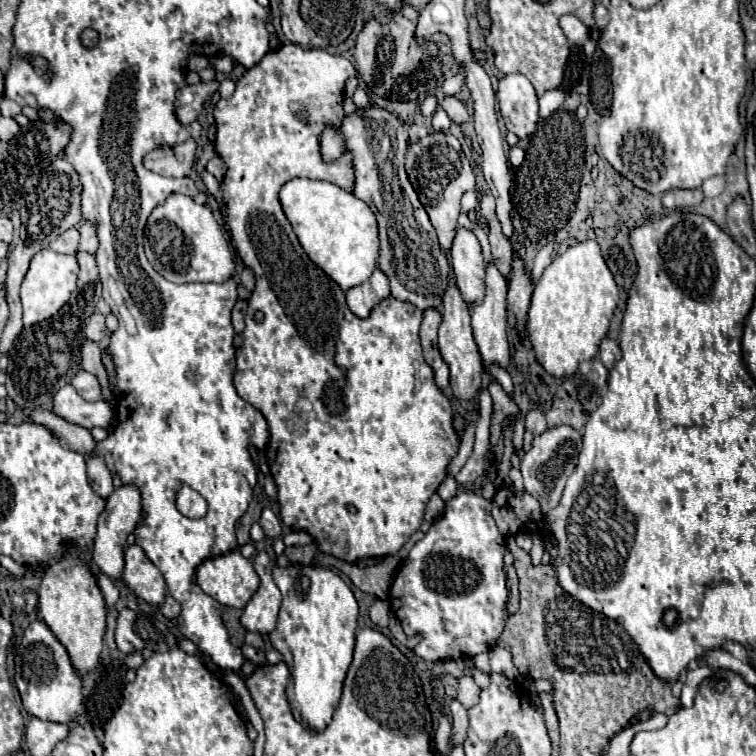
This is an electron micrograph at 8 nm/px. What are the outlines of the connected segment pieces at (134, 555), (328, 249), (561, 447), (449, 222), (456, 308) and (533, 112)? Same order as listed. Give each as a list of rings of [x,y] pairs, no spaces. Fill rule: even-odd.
[[[136,543],[126,547],[124,559],[124,581],[128,583],[128,587],[146,603],[160,605],[166,597],[166,581],[160,571],[148,561],[144,551]]]
[[[292,179],[280,189],[280,203],[306,255],[328,277],[332,277],[342,287],[342,291],[368,281],[368,277],[376,269],[376,259],[378,259],[378,227],[376,227],[376,217],[372,209],[364,201],[360,201],[358,197],[340,189],[334,183],[312,181],[312,179]]]
[[[560,425],[560,427],[544,431],[544,435],[534,437],[532,449],[522,457],[520,471],[524,477],[524,489],[540,503],[542,515],[548,515],[560,503],[564,483],[576,467],[576,459],[578,459],[580,449],[582,449],[580,435],[572,427]]]
[[[432,133],[430,145],[432,147],[424,147],[424,155],[420,155],[420,141],[412,143],[412,147],[408,149],[408,155],[406,155],[406,171],[408,171],[414,191],[418,193],[420,203],[424,205],[424,209],[436,229],[442,251],[448,253],[452,239],[454,239],[454,229],[458,227],[456,219],[460,213],[460,197],[464,191],[474,189],[476,183],[474,183],[472,165],[466,159],[466,155],[462,153],[460,141],[454,135]]]
[[[450,283],[444,297],[442,297],[442,323],[438,329],[438,349],[442,353],[442,359],[446,361],[448,369],[450,369],[450,387],[456,399],[466,399],[472,401],[476,397],[476,393],[482,387],[482,373],[484,373],[484,363],[478,351],[478,345],[474,341],[472,335],[472,327],[470,327],[470,307],[464,301],[460,289]]]
[[[504,75],[498,79],[496,99],[504,125],[516,137],[528,137],[538,123],[538,97],[524,75]]]

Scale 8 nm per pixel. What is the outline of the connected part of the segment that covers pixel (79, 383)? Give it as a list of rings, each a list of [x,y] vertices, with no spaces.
[[[80,371],[78,375],[74,375],[72,387],[74,387],[74,389],[78,391],[78,395],[84,397],[86,401],[98,401],[98,399],[100,399],[98,379],[96,379],[94,375],[88,375],[86,371]]]

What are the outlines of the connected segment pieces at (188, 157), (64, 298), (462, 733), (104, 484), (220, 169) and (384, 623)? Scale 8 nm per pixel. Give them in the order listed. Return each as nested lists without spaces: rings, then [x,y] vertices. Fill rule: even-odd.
[[[190,137],[180,145],[160,145],[146,153],[144,167],[166,177],[188,177],[196,157],[196,141]]]
[[[42,249],[34,255],[30,269],[22,281],[20,289],[20,299],[24,307],[24,325],[34,325],[40,323],[54,313],[58,313],[70,299],[70,295],[76,289],[76,279],[78,279],[78,261],[74,255],[64,255],[56,253],[52,249]]]
[[[458,699],[450,701],[450,711],[452,711],[452,731],[454,731],[452,743],[458,745],[458,743],[464,743],[464,739],[466,739],[468,711],[466,711],[466,707]]]
[[[98,453],[86,455],[86,469],[88,469],[88,479],[90,479],[92,489],[104,499],[110,497],[114,487],[112,487],[112,475],[110,475],[104,459]]]
[[[216,156],[208,162],[206,170],[214,175],[218,181],[222,181],[226,174],[227,167],[221,158]]]
[[[377,599],[369,610],[369,616],[380,627],[388,627],[388,603],[386,600]]]

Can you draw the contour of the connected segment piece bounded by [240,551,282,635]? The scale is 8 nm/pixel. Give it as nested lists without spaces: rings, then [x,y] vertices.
[[[258,551],[254,555],[254,569],[260,577],[260,587],[252,595],[252,599],[246,603],[244,613],[240,617],[242,625],[248,631],[258,631],[262,635],[270,633],[276,627],[278,619],[278,609],[282,601],[282,593],[272,581],[272,559],[266,551]]]

